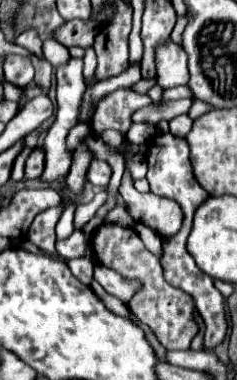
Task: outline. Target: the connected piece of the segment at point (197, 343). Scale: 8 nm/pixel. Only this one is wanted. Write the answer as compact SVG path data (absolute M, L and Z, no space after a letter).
M197 309L194 310L193 312L195 321L199 325L199 332L198 334L194 337L194 339L191 342L190 348L192 350L198 351L203 349L203 338L204 338L204 333L205 333L205 324L203 322L202 317L200 316L199 312Z

